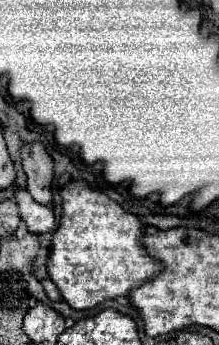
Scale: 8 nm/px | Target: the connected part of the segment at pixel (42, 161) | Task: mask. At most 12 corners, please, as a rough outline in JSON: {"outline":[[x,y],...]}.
{"outline":[[40,142],[22,146],[28,192],[52,204],[54,160]]}

